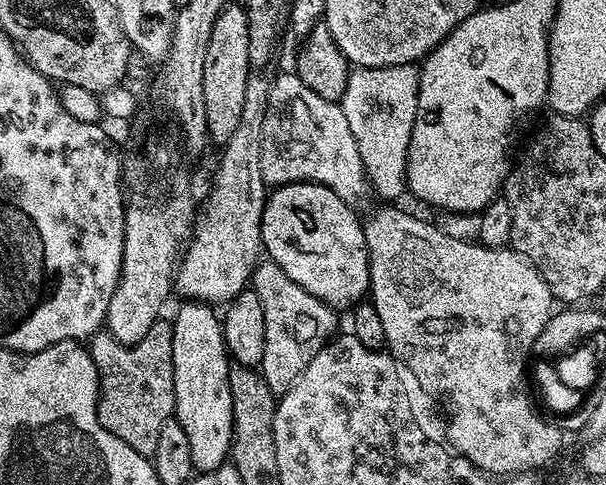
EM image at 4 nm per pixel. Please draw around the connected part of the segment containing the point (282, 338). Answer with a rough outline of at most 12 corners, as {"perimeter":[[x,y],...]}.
{"perimeter":[[268,260],[251,288],[274,396],[334,337],[335,314]]}

